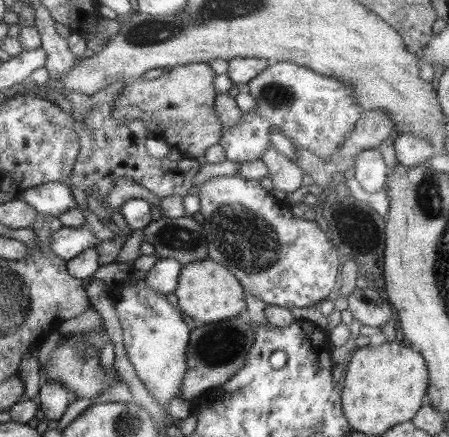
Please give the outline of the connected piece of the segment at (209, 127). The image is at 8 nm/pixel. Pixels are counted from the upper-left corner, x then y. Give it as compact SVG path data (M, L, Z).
M190 63L182 66L175 66L156 79L140 77L131 80L122 86L114 100L112 114L118 121L140 119L146 123L146 127L152 135L160 137L169 146L175 146L186 159L197 159L204 156L204 152L220 142L223 126L216 116L214 108L216 89L214 89L215 73L208 63Z

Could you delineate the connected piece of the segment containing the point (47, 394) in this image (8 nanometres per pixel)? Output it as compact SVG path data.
M48 380L40 386L37 398L45 418L49 420L60 420L72 400L74 396L66 386L54 380Z

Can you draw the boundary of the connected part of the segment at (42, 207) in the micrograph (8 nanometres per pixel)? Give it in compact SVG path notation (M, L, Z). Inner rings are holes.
M46 182L36 188L25 190L20 198L37 212L56 218L78 207L66 182Z

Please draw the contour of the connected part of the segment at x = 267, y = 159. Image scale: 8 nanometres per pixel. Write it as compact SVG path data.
M268 144L268 148L262 152L260 159L268 167L269 177L272 179L273 186L284 192L296 192L302 184L304 172L297 162L288 160L278 152L274 144Z

